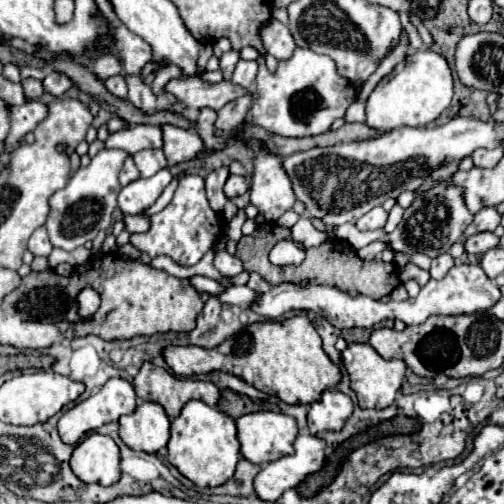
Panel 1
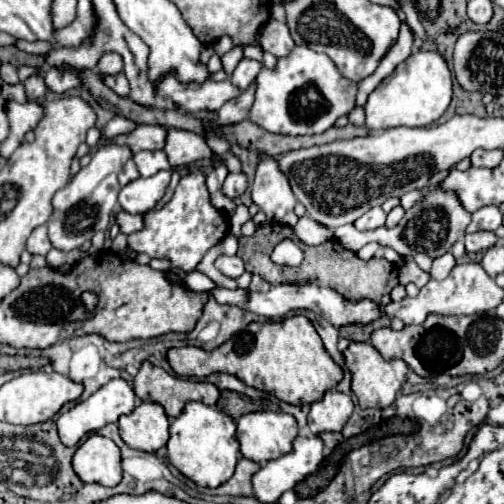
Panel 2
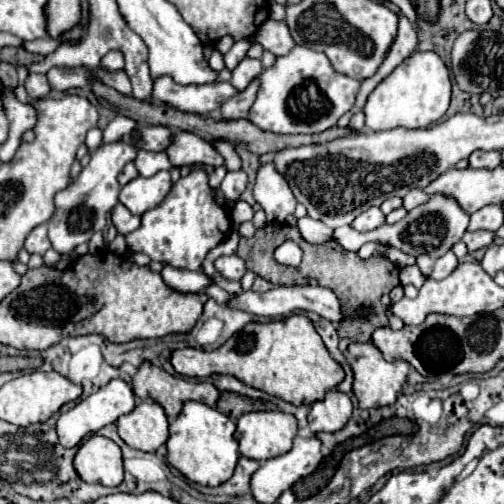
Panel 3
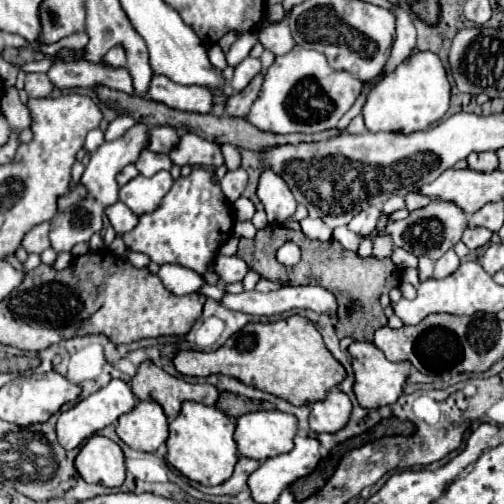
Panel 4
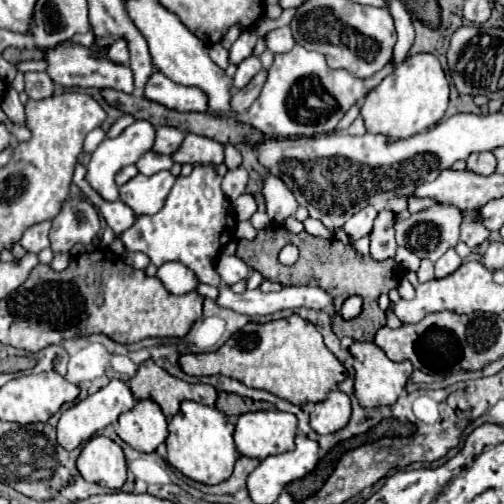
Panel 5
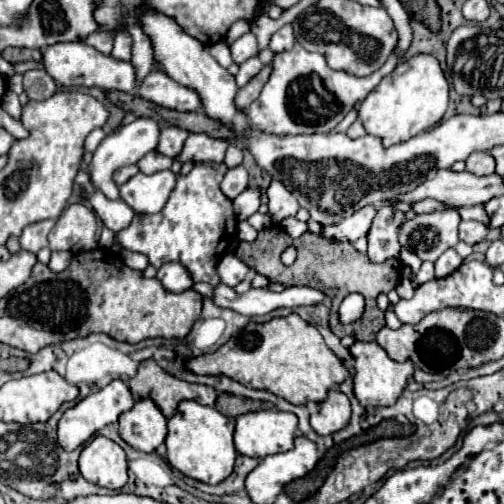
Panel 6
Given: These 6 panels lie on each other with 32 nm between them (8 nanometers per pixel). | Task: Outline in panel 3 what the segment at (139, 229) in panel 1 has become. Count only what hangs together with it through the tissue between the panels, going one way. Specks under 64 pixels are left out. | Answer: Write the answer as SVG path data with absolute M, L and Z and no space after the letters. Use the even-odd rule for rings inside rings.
M118 204L118 206L112 210L112 222L114 222L114 226L118 228L120 234L130 234L130 232L134 232L136 228L140 228L140 216L130 214L122 204Z

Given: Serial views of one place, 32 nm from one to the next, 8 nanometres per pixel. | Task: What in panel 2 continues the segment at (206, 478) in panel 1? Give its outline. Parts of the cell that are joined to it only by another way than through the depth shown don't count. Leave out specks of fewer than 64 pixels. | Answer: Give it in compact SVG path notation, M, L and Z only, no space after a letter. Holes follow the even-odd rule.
M188 402L182 414L170 424L168 462L198 486L216 488L232 478L240 458L240 444L236 440L236 422L218 408L202 402Z

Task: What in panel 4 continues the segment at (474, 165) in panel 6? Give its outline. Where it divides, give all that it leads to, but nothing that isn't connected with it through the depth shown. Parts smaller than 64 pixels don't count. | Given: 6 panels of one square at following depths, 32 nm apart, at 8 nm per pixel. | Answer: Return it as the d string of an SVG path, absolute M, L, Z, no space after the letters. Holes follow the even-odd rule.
M472 152L468 156L468 168L492 172L498 168L498 156L496 156L496 152Z

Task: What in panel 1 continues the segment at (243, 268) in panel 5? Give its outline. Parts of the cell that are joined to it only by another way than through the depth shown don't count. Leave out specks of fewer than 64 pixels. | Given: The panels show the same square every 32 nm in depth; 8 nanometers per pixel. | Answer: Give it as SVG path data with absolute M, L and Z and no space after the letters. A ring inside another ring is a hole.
M216 242L214 244L214 266L220 274L224 276L234 276L234 274L240 274L242 272L242 264L236 256L228 254L228 250L224 248L226 244L224 242Z

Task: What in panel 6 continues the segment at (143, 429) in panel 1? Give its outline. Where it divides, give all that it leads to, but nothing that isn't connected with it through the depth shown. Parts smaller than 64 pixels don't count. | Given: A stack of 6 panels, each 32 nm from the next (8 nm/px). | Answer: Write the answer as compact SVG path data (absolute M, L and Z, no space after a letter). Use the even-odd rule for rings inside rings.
M138 400L132 410L124 412L120 416L118 434L132 448L136 448L140 452L154 452L166 440L166 418L160 412L160 408L156 408L156 404L152 404L152 400Z

